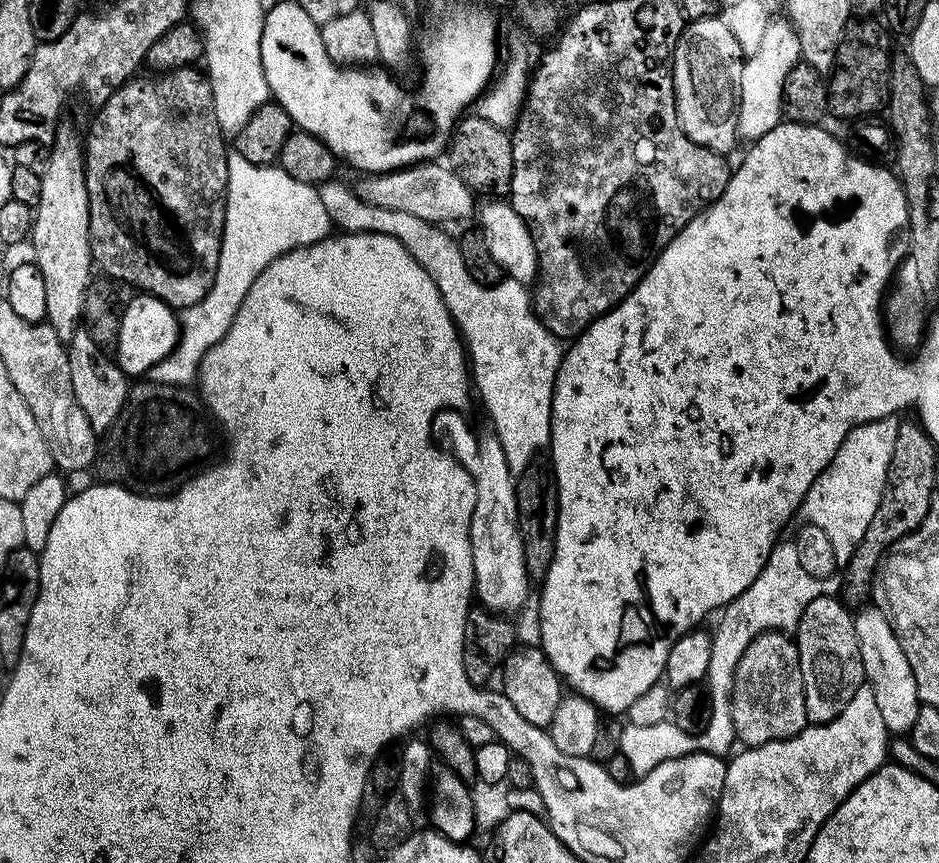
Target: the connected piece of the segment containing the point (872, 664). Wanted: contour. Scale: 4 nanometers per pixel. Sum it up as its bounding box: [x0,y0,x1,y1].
[852,607,921,734]

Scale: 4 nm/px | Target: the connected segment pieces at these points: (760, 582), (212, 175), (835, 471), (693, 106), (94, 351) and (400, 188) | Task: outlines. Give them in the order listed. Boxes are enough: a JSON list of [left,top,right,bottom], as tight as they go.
[[710,543,842,674],[83,67,230,310],[802,415,901,565],[672,14,745,154],[66,328,129,434],[354,162,474,226]]

